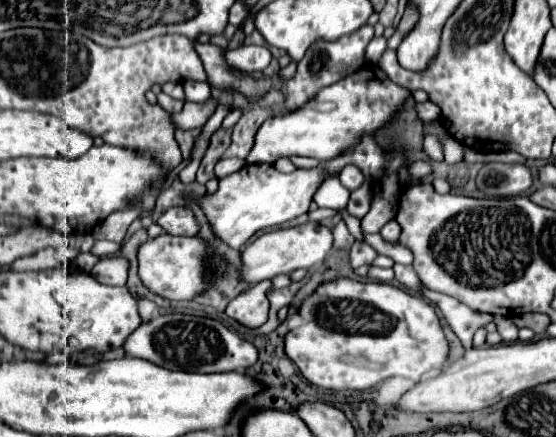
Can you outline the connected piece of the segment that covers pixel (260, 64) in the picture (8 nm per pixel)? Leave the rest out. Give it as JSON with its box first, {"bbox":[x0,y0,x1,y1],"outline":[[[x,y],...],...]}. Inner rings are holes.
{"bbox":[224,45,272,73],"outline":[[[242,45],[238,49],[226,49],[224,55],[230,67],[236,67],[246,73],[264,71],[272,61],[272,53],[268,51],[268,47],[262,45]]]}

